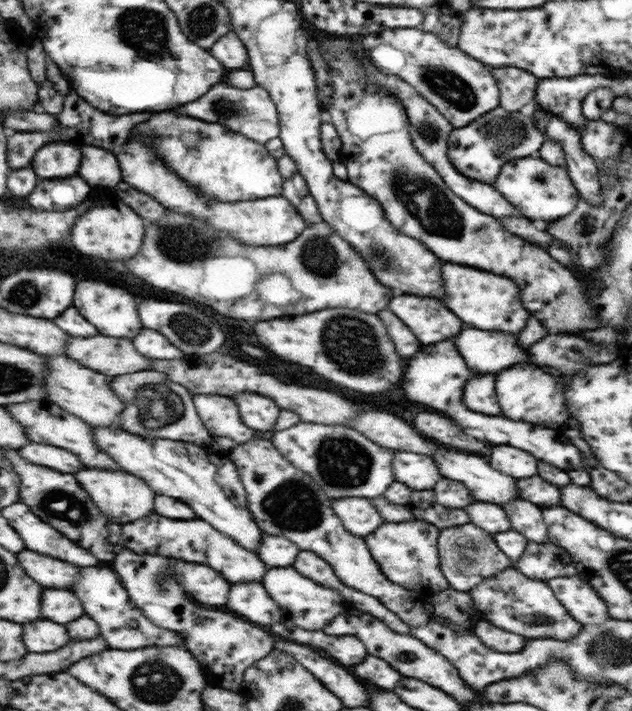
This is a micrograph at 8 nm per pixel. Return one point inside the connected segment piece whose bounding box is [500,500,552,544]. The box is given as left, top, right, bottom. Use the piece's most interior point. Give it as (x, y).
(527, 519)

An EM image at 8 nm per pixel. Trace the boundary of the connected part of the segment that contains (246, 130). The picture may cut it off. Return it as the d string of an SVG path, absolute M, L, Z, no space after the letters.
M220 81L216 84L216 88L212 88L212 92L208 92L208 96L202 96L200 100L182 105L176 110L184 116L195 117L197 120L222 124L228 130L232 129L234 132L239 132L264 146L280 135L281 127L277 107L270 98L268 91L257 84L248 90L242 90L242 88L234 88L226 81Z

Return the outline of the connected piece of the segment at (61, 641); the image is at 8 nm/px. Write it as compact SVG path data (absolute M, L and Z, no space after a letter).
M49 619L26 625L25 632L31 653L57 652L74 641L68 626Z

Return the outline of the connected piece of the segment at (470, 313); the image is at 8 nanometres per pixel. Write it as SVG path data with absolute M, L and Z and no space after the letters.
M448 262L443 267L443 278L446 291L443 301L467 326L514 336L524 330L531 314L520 301L520 287L516 281L482 269Z

